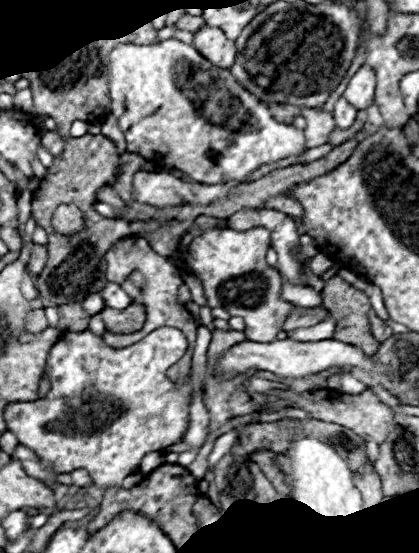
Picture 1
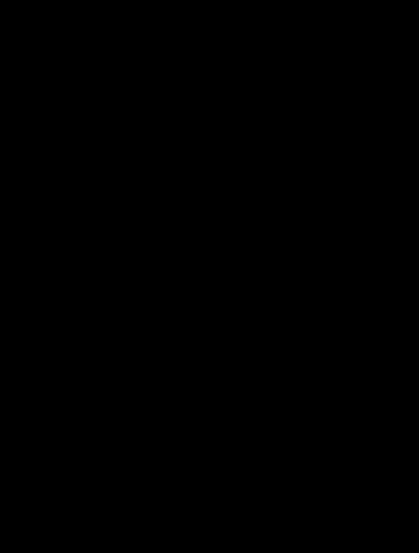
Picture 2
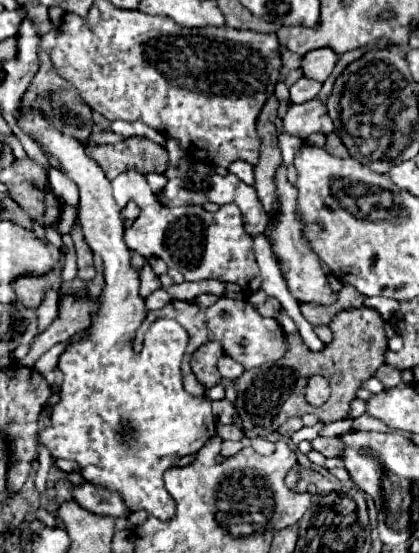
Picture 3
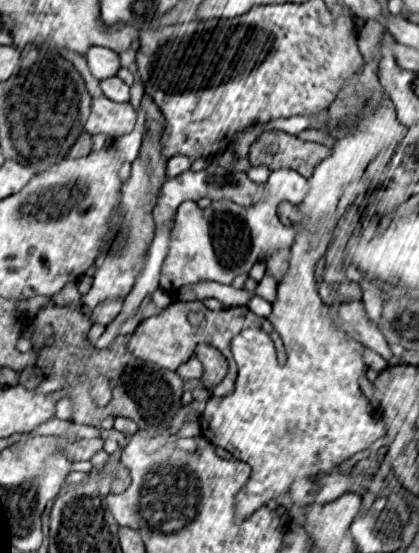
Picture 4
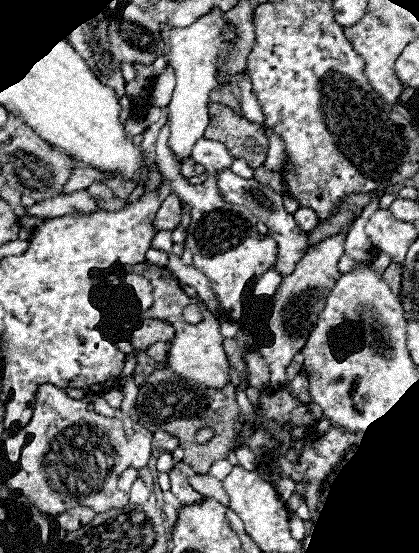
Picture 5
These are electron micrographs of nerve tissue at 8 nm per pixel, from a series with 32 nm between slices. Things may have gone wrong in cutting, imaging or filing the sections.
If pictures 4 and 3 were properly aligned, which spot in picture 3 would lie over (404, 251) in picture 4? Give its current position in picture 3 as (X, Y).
(17, 252)

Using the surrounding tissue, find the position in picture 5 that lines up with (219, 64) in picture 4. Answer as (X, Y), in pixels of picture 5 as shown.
(346, 125)

